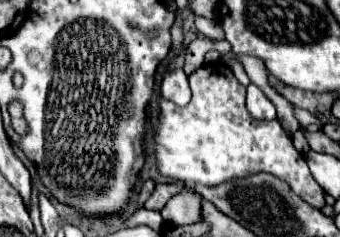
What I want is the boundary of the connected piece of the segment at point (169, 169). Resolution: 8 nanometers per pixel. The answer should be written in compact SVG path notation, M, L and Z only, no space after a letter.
M204 64L194 74L188 76L190 88L192 88L192 100L188 106L178 108L170 100L160 100L160 120L154 130L154 156L156 156L156 168L162 176L174 178L184 182L186 186L194 186L196 182L214 186L220 182L226 182L234 176L248 176L256 172L268 172L284 180L290 190L300 196L304 202L308 202L314 208L324 206L324 190L320 184L312 178L308 164L304 156L292 146L290 136L284 132L282 124L278 120L254 120L246 112L244 98L246 88L236 80L232 74L230 82L230 70L218 66L218 64Z

